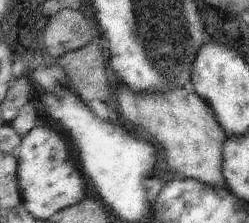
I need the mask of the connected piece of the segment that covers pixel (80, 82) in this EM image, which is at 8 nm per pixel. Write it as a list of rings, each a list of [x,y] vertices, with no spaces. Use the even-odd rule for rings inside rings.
[[[92,40],[81,49],[58,57],[72,89],[84,102],[108,100],[110,84],[106,77],[107,59],[102,54],[103,42]]]

